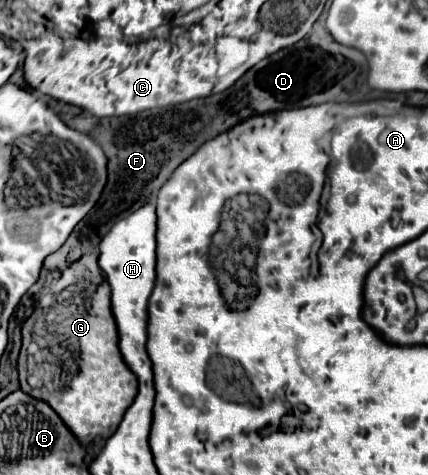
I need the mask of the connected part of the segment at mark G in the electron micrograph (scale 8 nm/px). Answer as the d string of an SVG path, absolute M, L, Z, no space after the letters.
M86 254L80 260L72 262L62 272L62 276L52 282L50 290L38 300L34 314L22 326L18 372L20 388L30 396L48 402L66 422L72 434L76 434L86 446L96 438L110 438L116 432L126 408L132 404L138 392L138 380L136 374L126 366L118 348L118 328L110 304L110 286L98 266L98 254Z

